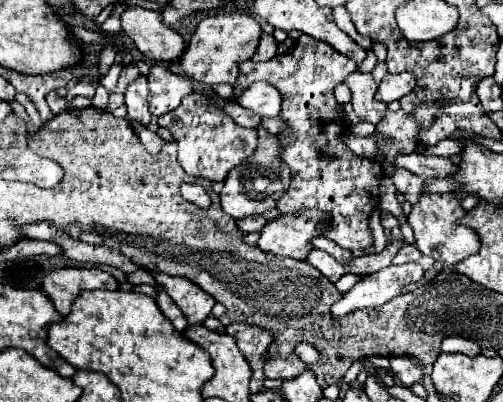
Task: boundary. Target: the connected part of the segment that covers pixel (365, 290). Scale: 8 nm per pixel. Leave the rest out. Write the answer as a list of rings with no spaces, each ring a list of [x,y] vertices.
[[[418,263],[390,265],[378,273],[362,277],[348,293],[330,307],[332,317],[344,317],[356,309],[380,307],[404,291],[404,287],[422,279],[424,269]]]

